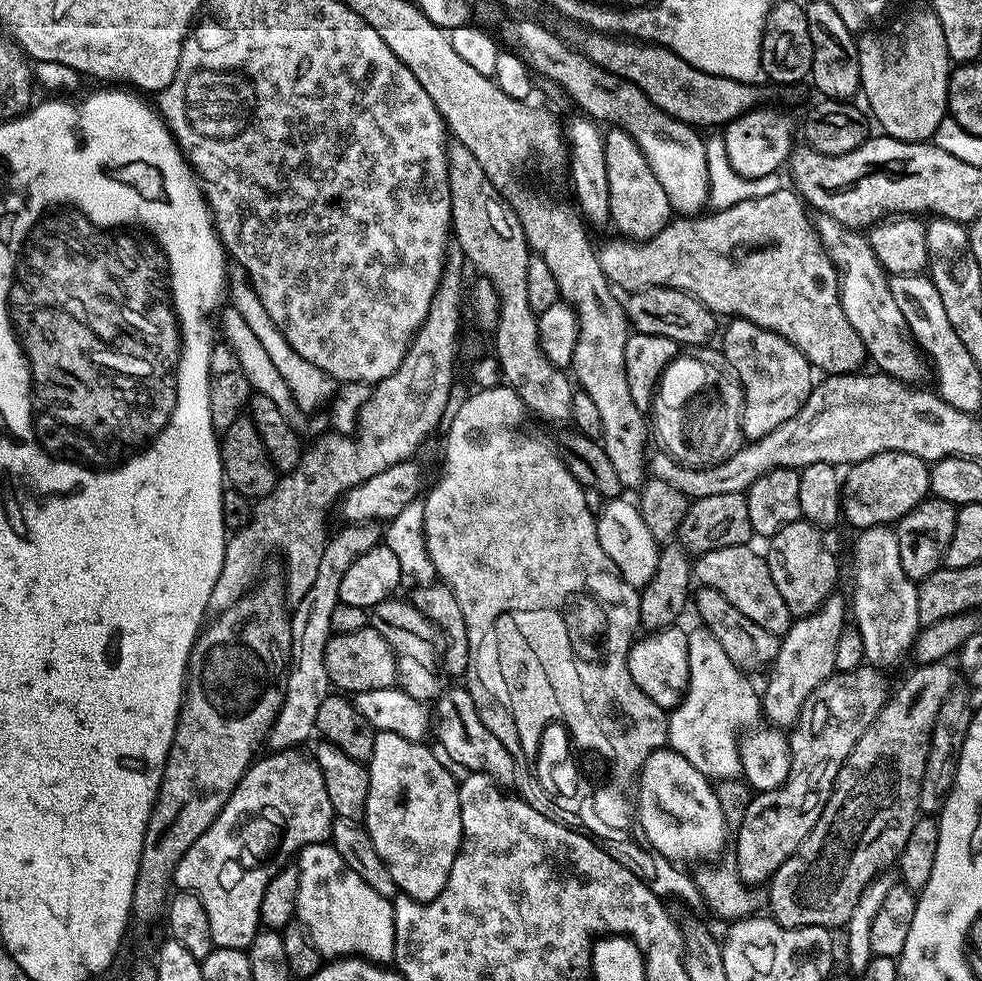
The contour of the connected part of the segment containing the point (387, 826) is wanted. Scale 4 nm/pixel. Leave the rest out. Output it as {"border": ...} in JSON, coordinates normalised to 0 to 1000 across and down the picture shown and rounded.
{"border":[[[383,746],[381,769],[373,777],[375,812],[369,833],[369,839],[381,858],[381,866],[385,866],[389,879],[393,879],[393,887],[397,887],[397,895],[401,895],[404,906],[410,912],[433,919],[446,915],[454,903],[462,875],[473,858],[470,826],[466,818],[468,800],[458,789],[455,778],[447,770],[444,772],[434,759],[405,747]]]}

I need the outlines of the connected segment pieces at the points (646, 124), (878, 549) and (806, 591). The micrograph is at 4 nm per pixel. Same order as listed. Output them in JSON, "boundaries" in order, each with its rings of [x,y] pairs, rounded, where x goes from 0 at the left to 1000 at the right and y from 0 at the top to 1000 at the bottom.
{"boundaries":[[[[525,18],[522,24],[517,24],[513,29],[513,33],[517,36],[517,41],[523,48],[530,49],[529,56],[532,58],[539,70],[545,74],[549,73],[557,82],[565,83],[567,89],[575,90],[584,104],[588,106],[590,113],[594,117],[608,123],[616,124],[621,128],[634,130],[650,145],[650,149],[656,157],[658,163],[662,165],[662,173],[666,173],[666,179],[670,181],[670,186],[674,186],[674,194],[678,194],[678,202],[682,202],[682,210],[685,217],[692,220],[707,220],[718,215],[719,209],[722,207],[721,201],[721,165],[723,156],[717,148],[717,143],[712,139],[714,137],[704,126],[692,123],[690,120],[683,119],[682,116],[674,113],[662,104],[662,100],[658,100],[658,96],[654,96],[654,92],[650,92],[650,88],[646,88],[646,84],[635,82],[631,77],[626,77],[623,73],[618,73],[613,67],[609,67],[605,63],[601,63],[601,59],[597,59],[593,54],[588,53],[573,36],[561,33],[558,29],[553,29],[546,20],[538,20],[542,18]]],[[[895,534],[889,538],[877,538],[871,543],[872,557],[868,567],[872,581],[868,591],[872,600],[866,608],[866,628],[876,643],[880,671],[885,678],[901,683],[911,673],[930,664],[933,648],[938,642],[935,630],[935,595],[919,581],[919,565],[914,561],[911,537]]],[[[816,528],[804,532],[804,536],[796,536],[796,540],[792,540],[792,544],[781,551],[780,570],[784,589],[788,589],[788,597],[792,597],[792,606],[796,606],[808,629],[823,628],[835,620],[835,615],[840,610],[852,602],[851,586],[855,579],[851,576],[851,567],[843,560],[839,546],[840,543],[830,534]]]]}

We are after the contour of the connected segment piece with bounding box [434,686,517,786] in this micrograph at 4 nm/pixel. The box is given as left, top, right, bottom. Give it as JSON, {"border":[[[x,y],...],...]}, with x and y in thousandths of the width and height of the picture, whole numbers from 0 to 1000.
{"border":[[[457,699],[452,702],[450,708],[444,710],[442,750],[443,748],[452,761],[451,770],[456,775],[470,777],[470,781],[475,781],[478,787],[490,787],[502,791],[510,801],[517,801],[517,798],[526,794],[525,779],[521,776],[519,766],[515,765],[511,756],[499,746],[495,736],[491,736],[487,724],[484,723],[483,714],[473,699],[467,701]]]}

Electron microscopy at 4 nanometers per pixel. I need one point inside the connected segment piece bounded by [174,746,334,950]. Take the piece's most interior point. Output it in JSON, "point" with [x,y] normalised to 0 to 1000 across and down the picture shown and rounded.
{"point":[285,822]}

